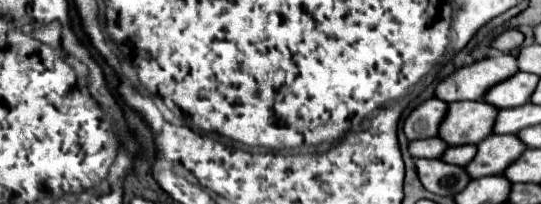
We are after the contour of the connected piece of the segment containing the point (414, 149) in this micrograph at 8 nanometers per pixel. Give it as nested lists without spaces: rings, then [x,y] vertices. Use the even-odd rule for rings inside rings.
[[[430,137],[430,139],[422,139],[422,141],[410,141],[408,143],[408,153],[414,157],[414,159],[420,159],[420,157],[440,157],[442,151],[446,151],[446,143],[438,137]]]

